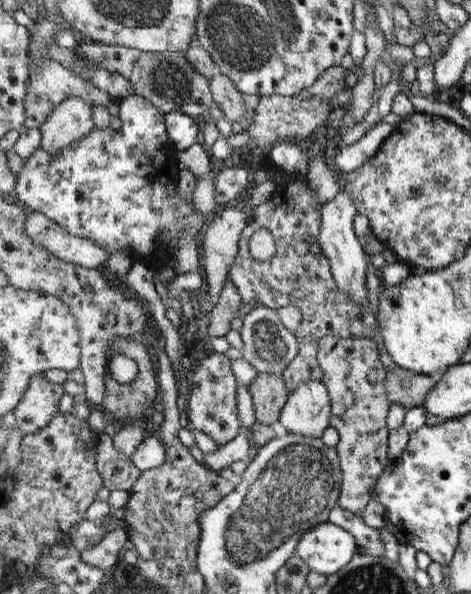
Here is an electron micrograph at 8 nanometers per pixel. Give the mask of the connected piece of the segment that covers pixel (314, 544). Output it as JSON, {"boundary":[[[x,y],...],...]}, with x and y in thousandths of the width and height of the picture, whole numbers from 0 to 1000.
{"boundary":[[[692,879],[639,906],[633,936],[660,961],[696,970],[741,951],[760,923],[756,916],[730,887]]]}

